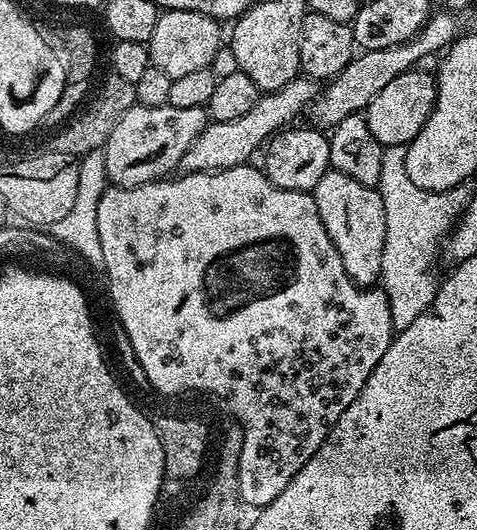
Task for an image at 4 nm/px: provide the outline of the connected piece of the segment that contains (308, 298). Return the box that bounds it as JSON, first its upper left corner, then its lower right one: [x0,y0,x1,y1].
[97,165,396,509]

